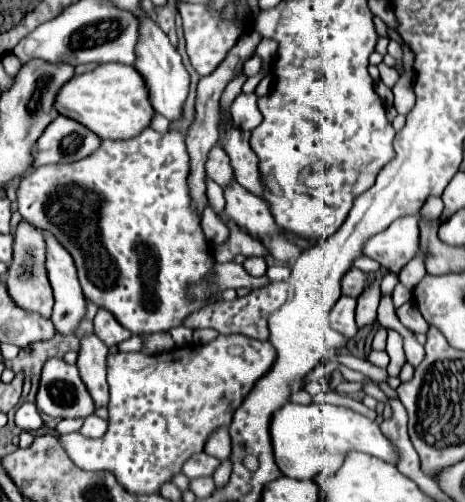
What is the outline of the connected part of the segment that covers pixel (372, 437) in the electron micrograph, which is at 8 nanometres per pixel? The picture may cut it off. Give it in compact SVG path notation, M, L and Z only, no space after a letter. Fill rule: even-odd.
M287 402L281 406L269 424L273 456L281 474L295 478L295 480L309 480L319 472L331 476L339 470L349 450L365 452L385 462L395 462L397 454L393 444L381 434L379 424L345 408L345 406L331 406L331 404L291 404Z

